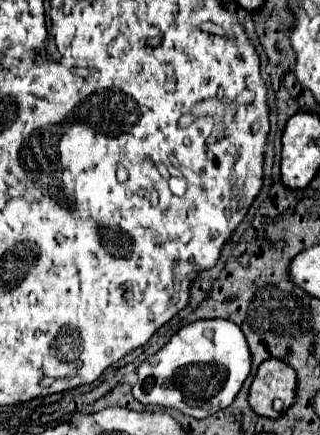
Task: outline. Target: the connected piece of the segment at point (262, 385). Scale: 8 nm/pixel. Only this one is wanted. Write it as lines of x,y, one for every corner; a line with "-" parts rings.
279,359
259,365
249,387
249,405
257,415
279,417
293,401
295,371

